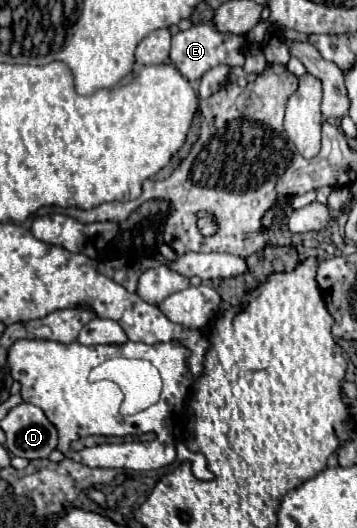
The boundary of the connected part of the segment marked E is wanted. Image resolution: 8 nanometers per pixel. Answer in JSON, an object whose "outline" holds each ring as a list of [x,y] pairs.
{"outline":[[[213,22],[197,24],[197,26],[193,26],[189,30],[181,30],[173,36],[171,62],[177,64],[179,72],[187,80],[199,80],[207,70],[211,70],[219,64],[243,66],[243,62],[245,62],[245,56],[241,52],[243,44],[245,44],[245,36],[241,36],[241,34],[223,34],[213,26]]]}

